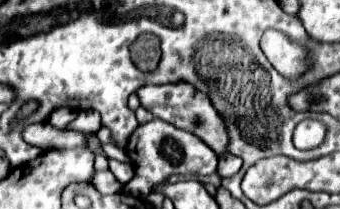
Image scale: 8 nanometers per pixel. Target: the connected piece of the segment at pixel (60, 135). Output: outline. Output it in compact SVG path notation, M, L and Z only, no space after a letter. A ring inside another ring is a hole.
M37 123L27 125L23 131L23 137L27 143L39 147L39 149L51 149L51 147L75 147L89 139L87 133L81 131L59 131L51 123Z

